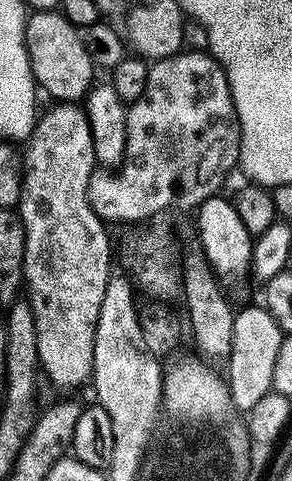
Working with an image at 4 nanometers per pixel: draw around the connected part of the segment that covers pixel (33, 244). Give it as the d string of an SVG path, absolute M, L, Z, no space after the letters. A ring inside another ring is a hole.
M59 103L55 108L45 112L38 118L34 124L33 132L26 142L27 149L23 151L23 168L24 183L21 186L20 201L17 206L18 215L21 218L21 223L24 226L25 247L24 247L24 280L23 287L26 300L32 310L32 317L35 319L36 331L36 351L38 364L42 372L49 377L50 381L61 389L75 389L85 384L90 380L93 351L94 351L94 334L96 332L96 323L98 321L101 303L105 295L108 277L112 270L111 264L111 247L113 251L113 243L109 241L107 235L108 228L104 220L98 218L96 211L93 208L92 198L89 194L89 185L92 178L94 178L97 162L95 160L95 144L93 142L93 135L86 114L86 110L73 103Z

